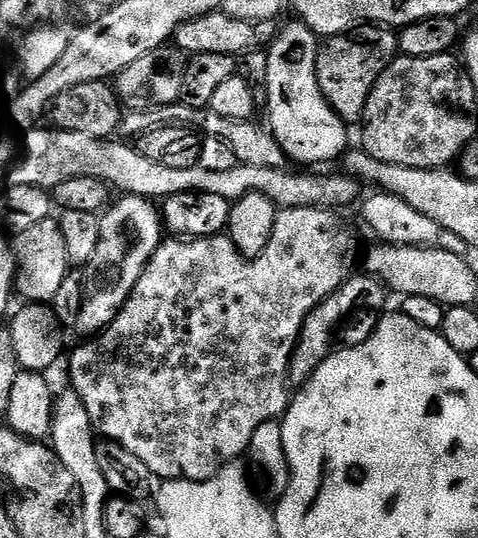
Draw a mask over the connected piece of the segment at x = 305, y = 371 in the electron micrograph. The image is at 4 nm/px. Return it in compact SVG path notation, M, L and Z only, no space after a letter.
M362 276L363 278L348 277L342 286L336 288L332 294L321 304L317 304L305 320L305 324L299 333L299 342L295 345L295 351L291 354L291 368L289 371L289 382L292 387L298 388L304 386L317 372L321 363L333 353L331 346L331 337L335 334L335 329L339 326L339 321L346 316L350 310L355 310L358 306L364 306L367 310L384 309L383 301L389 297L389 291L378 278L374 276Z

